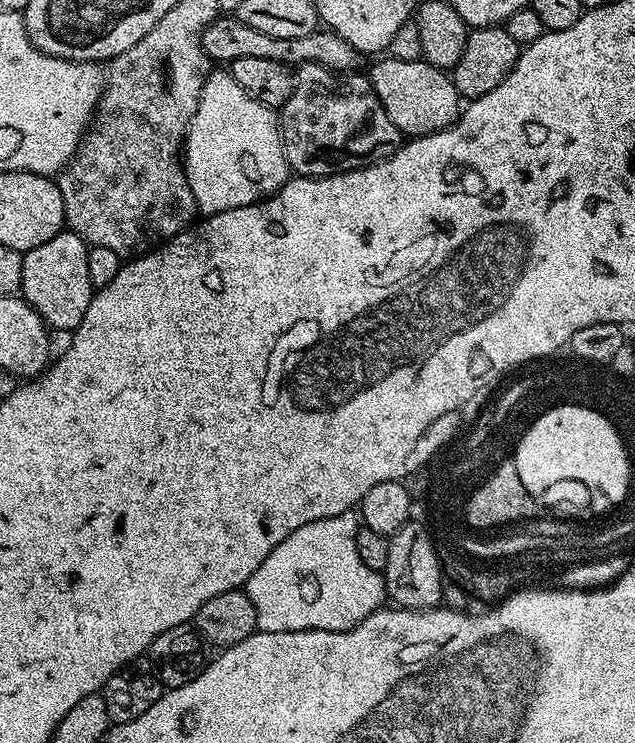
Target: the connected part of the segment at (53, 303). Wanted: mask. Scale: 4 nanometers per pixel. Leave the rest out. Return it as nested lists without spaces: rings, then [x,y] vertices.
[[[62,230],[50,242],[23,253],[20,292],[49,329],[71,333],[82,322],[86,306],[90,306],[94,289],[90,282],[89,247],[78,234]]]

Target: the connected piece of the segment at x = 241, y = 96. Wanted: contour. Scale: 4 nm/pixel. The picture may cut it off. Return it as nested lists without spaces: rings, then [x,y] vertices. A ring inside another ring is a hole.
[[[228,70],[209,71],[202,86],[202,98],[198,102],[198,110],[184,138],[182,159],[184,173],[196,199],[196,207],[204,214],[258,204],[275,192],[279,192],[280,187],[290,179],[290,169],[280,141],[280,122],[277,113],[262,102],[250,98],[250,94],[246,94],[246,90],[242,90],[238,82],[234,82],[231,71]]]

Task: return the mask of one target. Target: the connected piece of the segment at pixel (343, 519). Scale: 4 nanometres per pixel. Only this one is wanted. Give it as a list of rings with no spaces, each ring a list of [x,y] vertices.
[[[355,511],[343,512],[334,518],[322,518],[318,522],[306,522],[306,526],[298,526],[298,530],[294,530],[294,534],[290,534],[290,538],[282,538],[282,542],[278,542],[278,546],[274,546],[274,550],[270,550],[270,554],[266,554],[266,562],[262,562],[262,566],[258,566],[258,570],[254,570],[254,574],[250,574],[246,585],[250,602],[254,602],[256,627],[259,631],[305,632],[306,630],[326,630],[327,632],[345,632],[354,626],[358,626],[370,614],[380,611],[386,600],[384,577],[381,573],[370,570],[370,566],[366,566],[366,562],[362,562],[362,558],[358,558],[356,535],[361,526],[361,521]]]

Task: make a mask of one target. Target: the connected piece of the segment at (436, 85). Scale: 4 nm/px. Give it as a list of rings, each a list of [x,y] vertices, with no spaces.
[[[385,58],[373,66],[370,79],[374,94],[378,94],[386,114],[390,114],[390,122],[405,137],[429,136],[446,130],[461,114],[462,98],[451,75],[445,69],[430,66],[423,58],[414,62]]]

